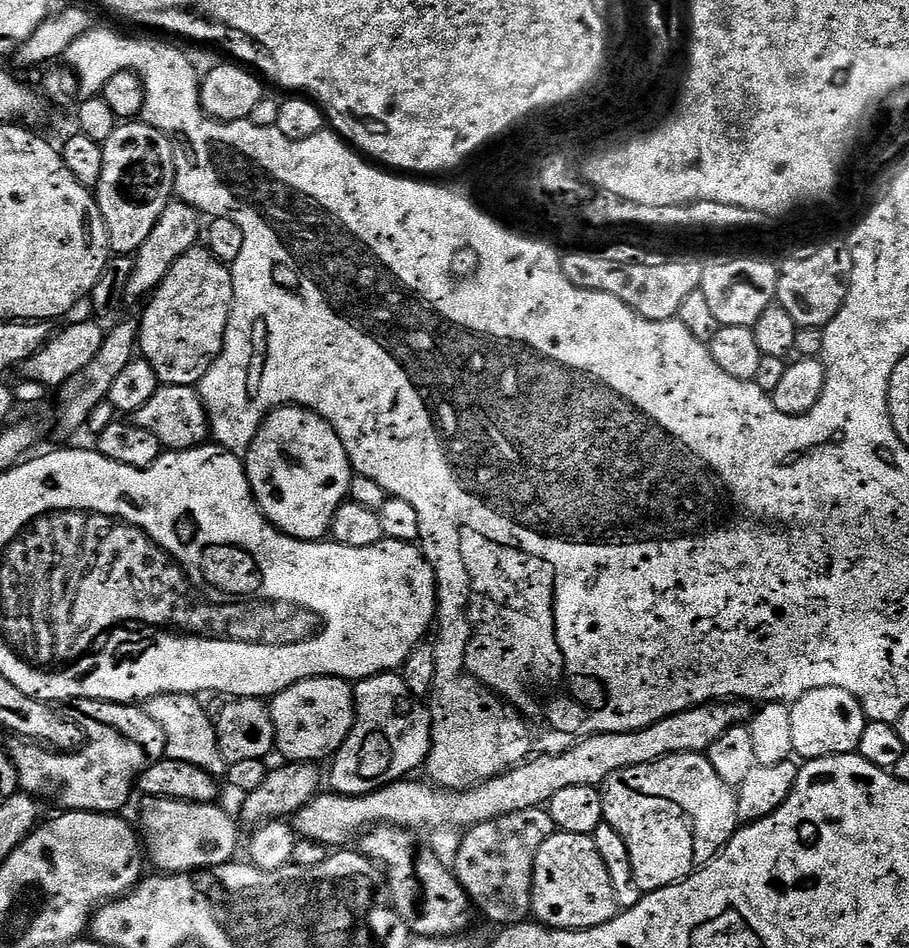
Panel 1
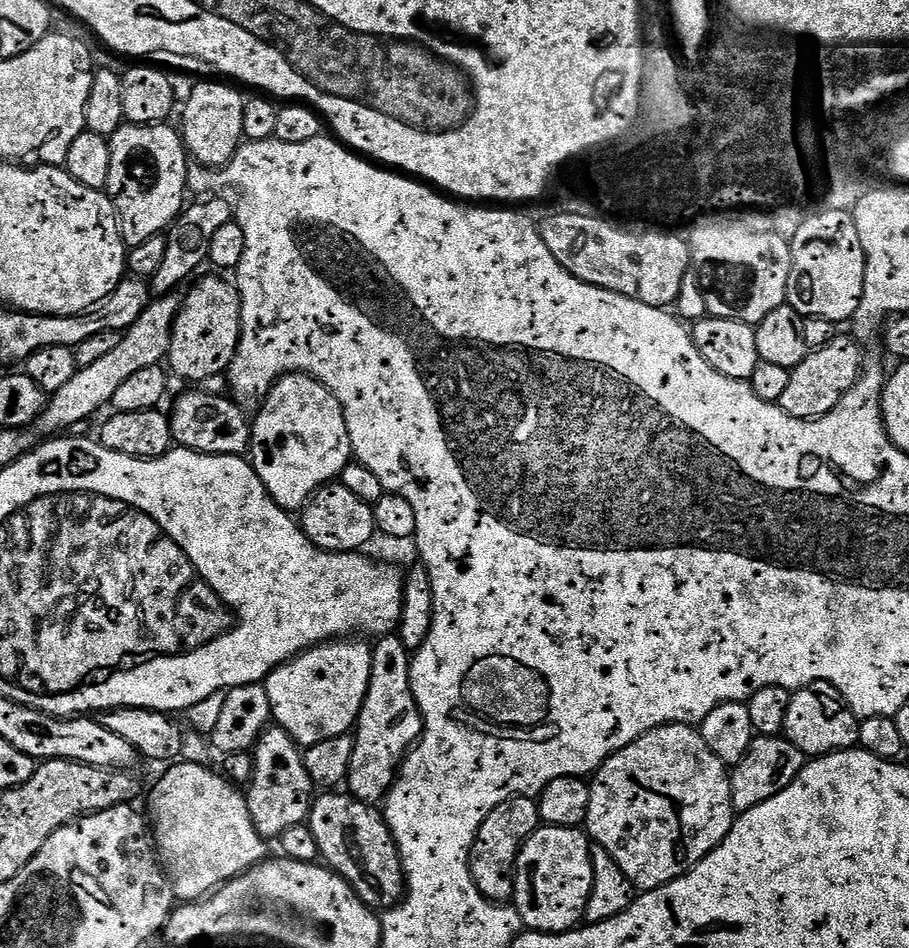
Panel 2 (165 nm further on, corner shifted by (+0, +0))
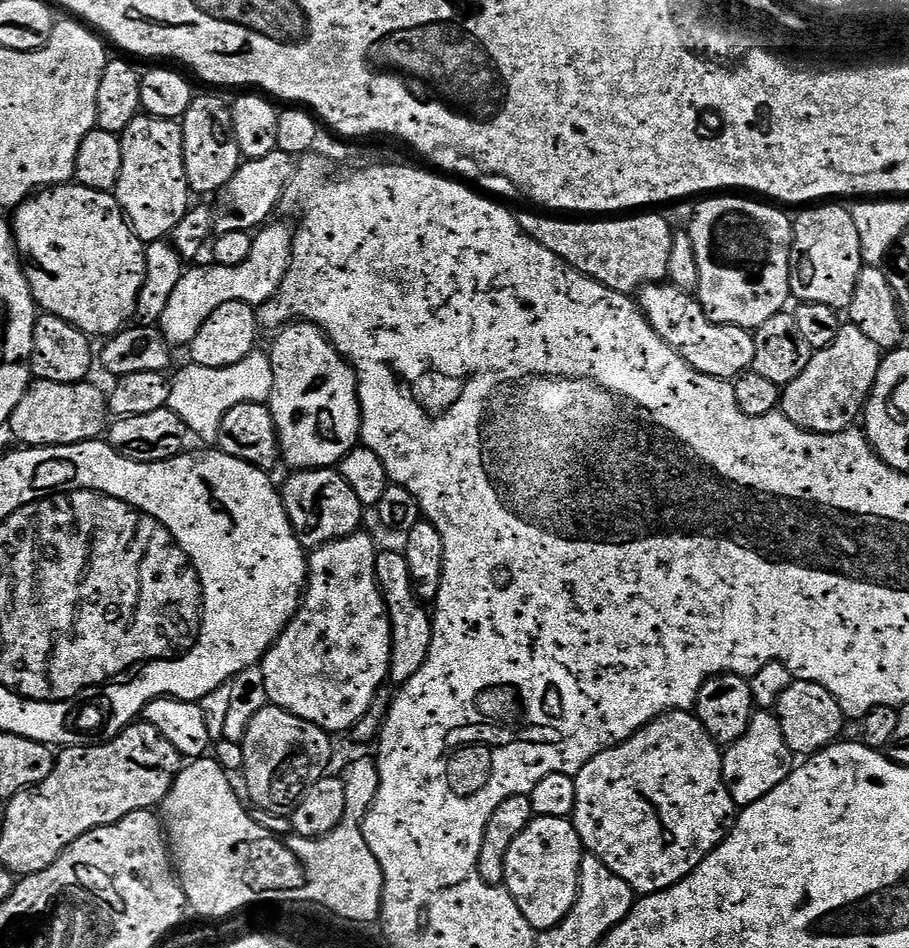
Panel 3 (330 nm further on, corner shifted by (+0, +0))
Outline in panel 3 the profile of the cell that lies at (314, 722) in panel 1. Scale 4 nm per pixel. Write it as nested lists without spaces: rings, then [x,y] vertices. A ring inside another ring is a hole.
[[[361,530],[353,536],[347,536],[341,540],[335,540],[329,544],[315,549],[308,556],[308,582],[302,593],[300,609],[288,622],[288,627],[280,633],[280,637],[272,644],[264,654],[262,669],[264,671],[266,694],[271,707],[281,708],[306,722],[314,722],[324,732],[337,734],[336,732],[347,733],[370,709],[377,692],[385,687],[388,680],[388,667],[390,666],[390,654],[392,653],[392,623],[388,617],[388,607],[384,605],[384,595],[380,593],[380,583],[376,580],[376,554],[378,545]]]

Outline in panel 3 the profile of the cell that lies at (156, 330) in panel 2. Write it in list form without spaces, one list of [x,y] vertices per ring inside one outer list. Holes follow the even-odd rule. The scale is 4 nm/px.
[[[269,223],[261,227],[252,237],[250,258],[238,266],[222,266],[215,262],[207,262],[201,268],[189,267],[174,286],[174,294],[170,294],[170,302],[166,302],[166,310],[162,310],[159,330],[164,340],[173,349],[190,346],[206,323],[206,318],[218,310],[218,306],[226,306],[226,302],[246,302],[253,306],[266,303],[282,284],[282,278],[292,261],[291,227],[284,224]]]

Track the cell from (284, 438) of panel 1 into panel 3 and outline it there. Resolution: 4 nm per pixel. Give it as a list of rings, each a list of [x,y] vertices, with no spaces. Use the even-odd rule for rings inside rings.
[[[293,322],[285,324],[283,328],[275,333],[276,341],[270,347],[270,355],[272,358],[272,369],[274,370],[274,390],[270,407],[272,409],[272,417],[274,418],[274,426],[276,427],[276,438],[280,445],[280,454],[283,463],[289,464],[289,469],[303,470],[305,468],[330,468],[339,465],[340,459],[343,458],[350,449],[357,447],[360,439],[360,399],[358,398],[358,388],[356,386],[356,372],[352,369],[351,364],[338,354],[338,350],[330,343],[327,336],[318,326],[313,324],[305,324],[303,322]]]

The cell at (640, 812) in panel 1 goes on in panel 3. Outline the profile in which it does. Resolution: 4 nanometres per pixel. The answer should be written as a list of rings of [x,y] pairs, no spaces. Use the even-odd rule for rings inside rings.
[[[688,710],[665,712],[651,724],[635,732],[626,742],[590,758],[590,762],[586,762],[586,766],[582,766],[582,770],[576,773],[574,777],[576,801],[570,819],[573,826],[578,830],[581,844],[591,855],[597,856],[607,868],[614,870],[614,874],[618,874],[618,878],[622,878],[622,882],[630,885],[633,893],[661,892],[670,886],[674,886],[679,880],[688,877],[723,842],[734,823],[738,806],[730,798],[730,790],[724,781],[724,775],[722,774],[723,761],[721,749],[710,738],[710,734],[706,734],[702,722],[696,715]]]

